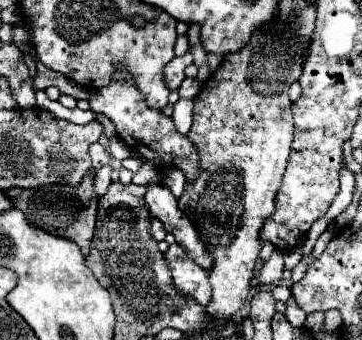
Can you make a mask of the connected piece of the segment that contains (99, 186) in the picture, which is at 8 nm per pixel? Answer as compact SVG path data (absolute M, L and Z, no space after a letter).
M105 165L105 167L101 167L97 173L95 173L95 193L101 197L105 191L107 191L107 187L111 185L111 165Z

